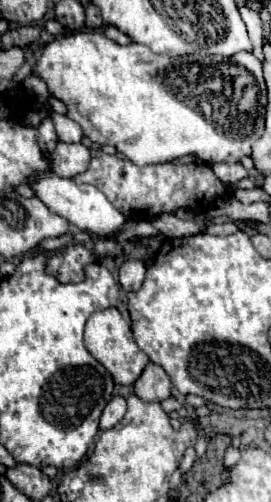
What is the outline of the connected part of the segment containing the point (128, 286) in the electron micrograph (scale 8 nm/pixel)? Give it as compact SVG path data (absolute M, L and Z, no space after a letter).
M128 260L120 266L120 286L124 292L136 292L142 288L146 276L146 266L140 260Z

